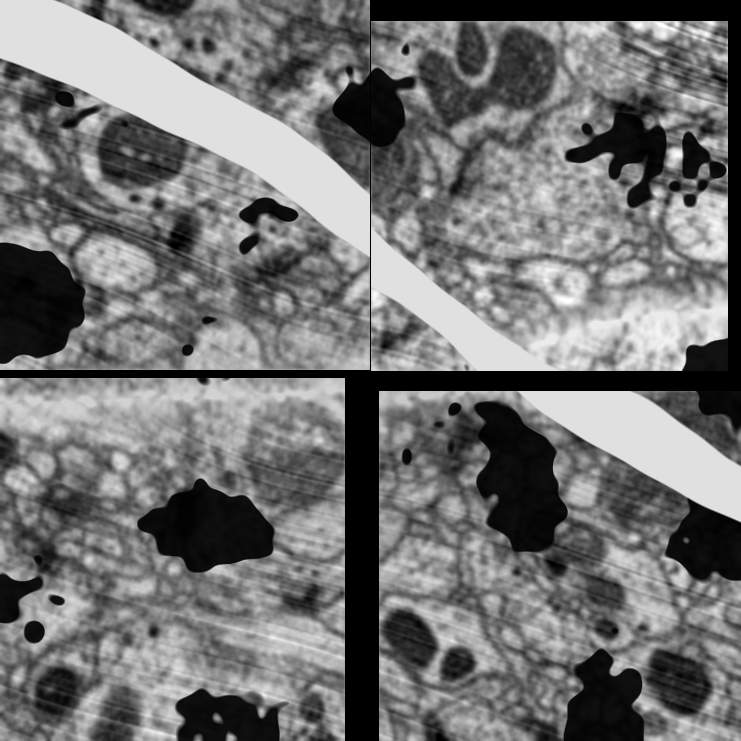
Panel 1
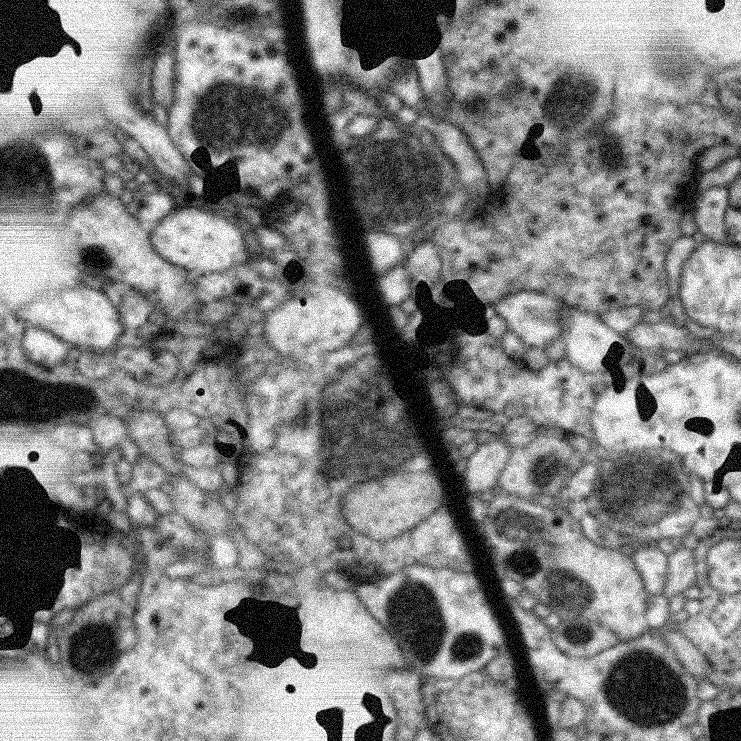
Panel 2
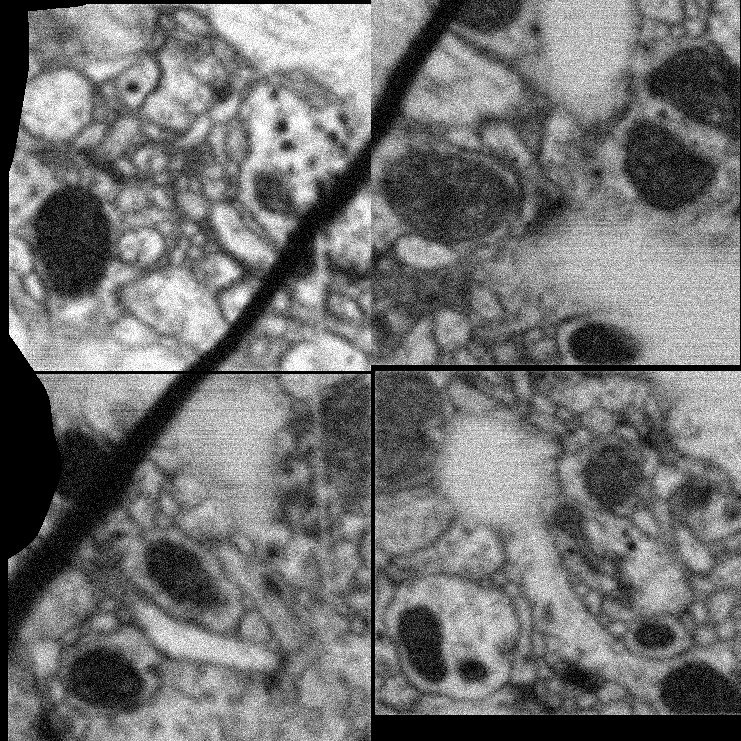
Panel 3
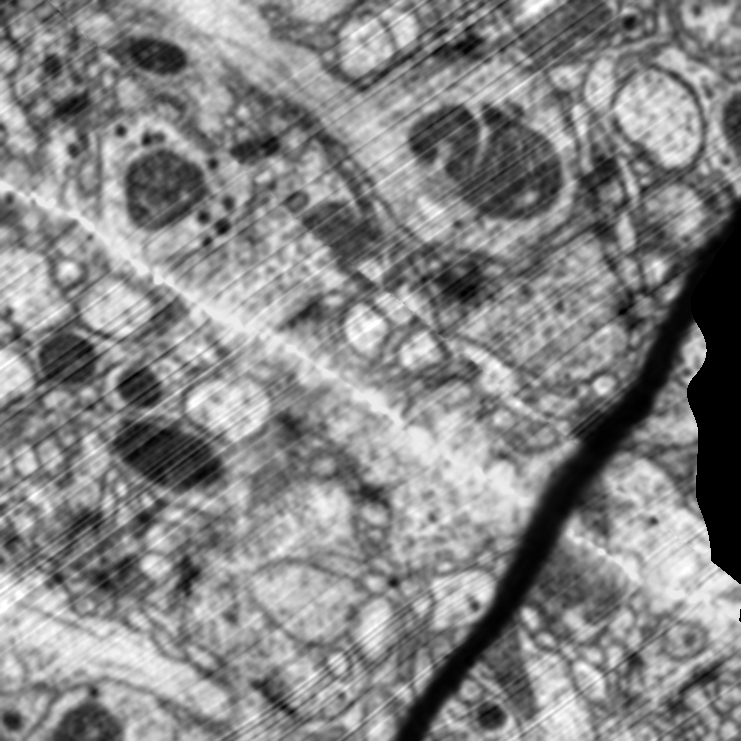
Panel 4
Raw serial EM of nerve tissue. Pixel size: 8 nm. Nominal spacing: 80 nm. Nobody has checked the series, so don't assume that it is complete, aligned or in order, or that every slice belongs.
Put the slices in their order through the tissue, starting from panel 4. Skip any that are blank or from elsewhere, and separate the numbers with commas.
4, 1, 2, 3

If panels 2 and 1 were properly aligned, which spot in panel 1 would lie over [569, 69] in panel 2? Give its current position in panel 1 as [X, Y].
[518, 35]

